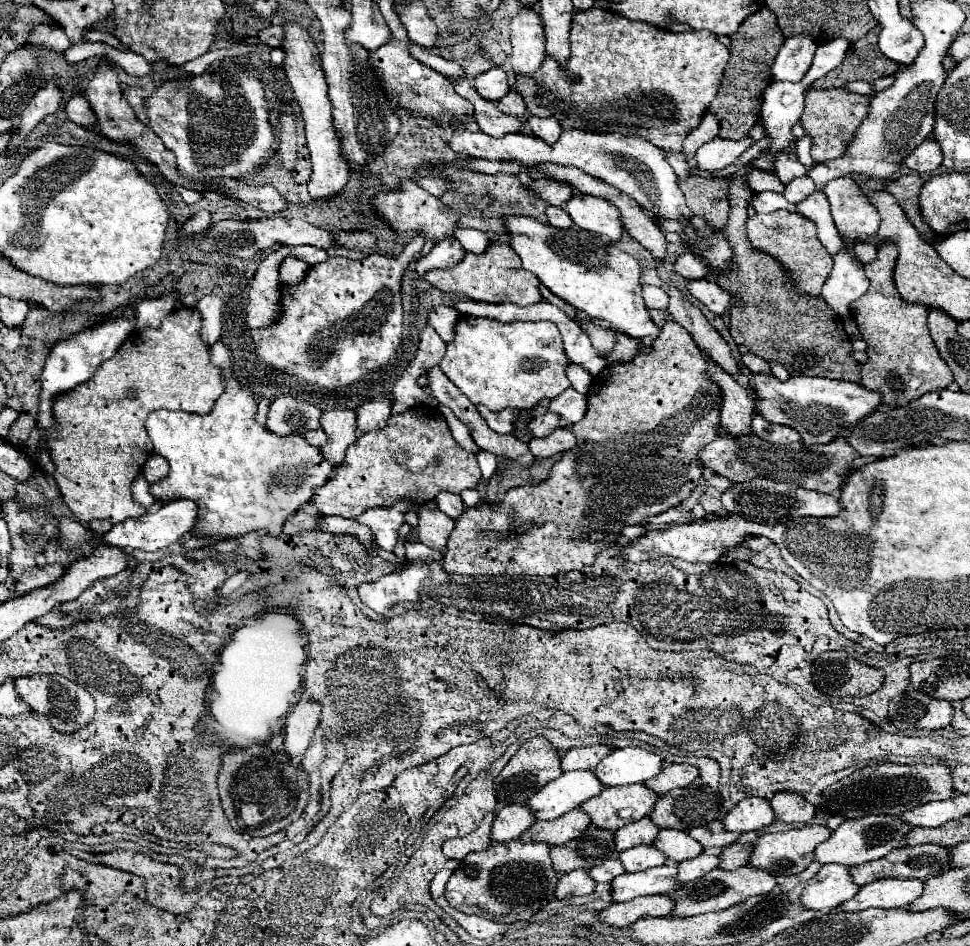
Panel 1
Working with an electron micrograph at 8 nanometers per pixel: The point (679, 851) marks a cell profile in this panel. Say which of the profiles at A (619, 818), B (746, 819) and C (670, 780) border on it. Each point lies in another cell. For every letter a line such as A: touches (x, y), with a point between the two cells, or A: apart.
A: apart
B: apart
C: apart

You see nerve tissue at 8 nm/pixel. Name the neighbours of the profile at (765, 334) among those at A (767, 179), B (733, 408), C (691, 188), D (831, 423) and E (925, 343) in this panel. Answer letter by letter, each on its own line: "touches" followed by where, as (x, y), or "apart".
A: touches (746, 182)
B: apart
C: touches (729, 204)
D: touches (826, 377)
E: touches (860, 373)

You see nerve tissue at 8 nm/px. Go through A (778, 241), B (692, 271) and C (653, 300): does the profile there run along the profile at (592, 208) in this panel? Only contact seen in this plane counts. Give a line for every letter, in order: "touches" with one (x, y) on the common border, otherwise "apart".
A: apart
B: apart
C: apart

